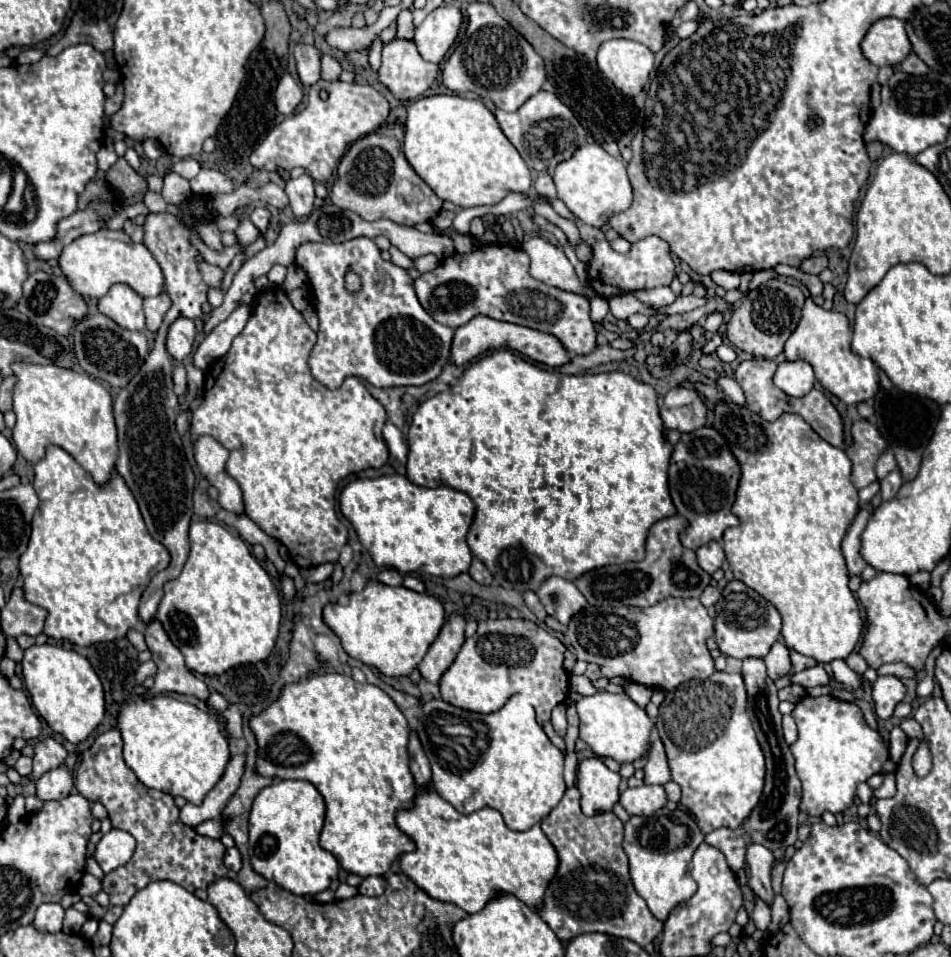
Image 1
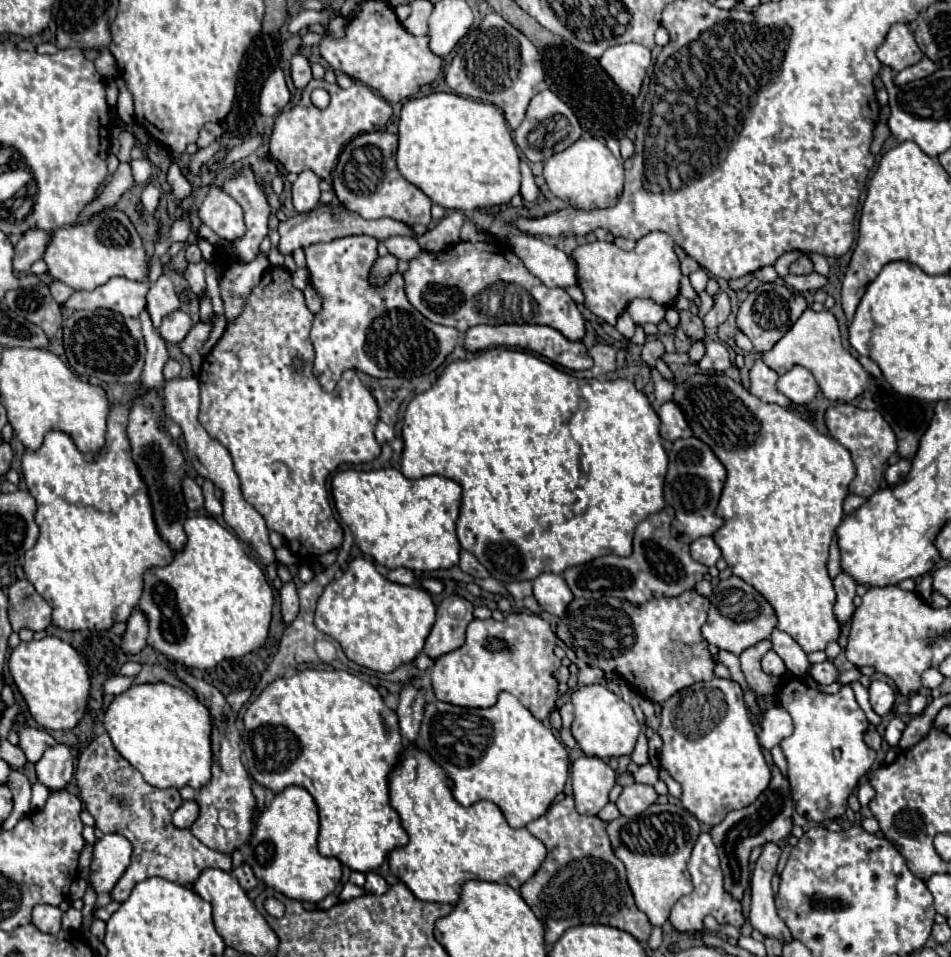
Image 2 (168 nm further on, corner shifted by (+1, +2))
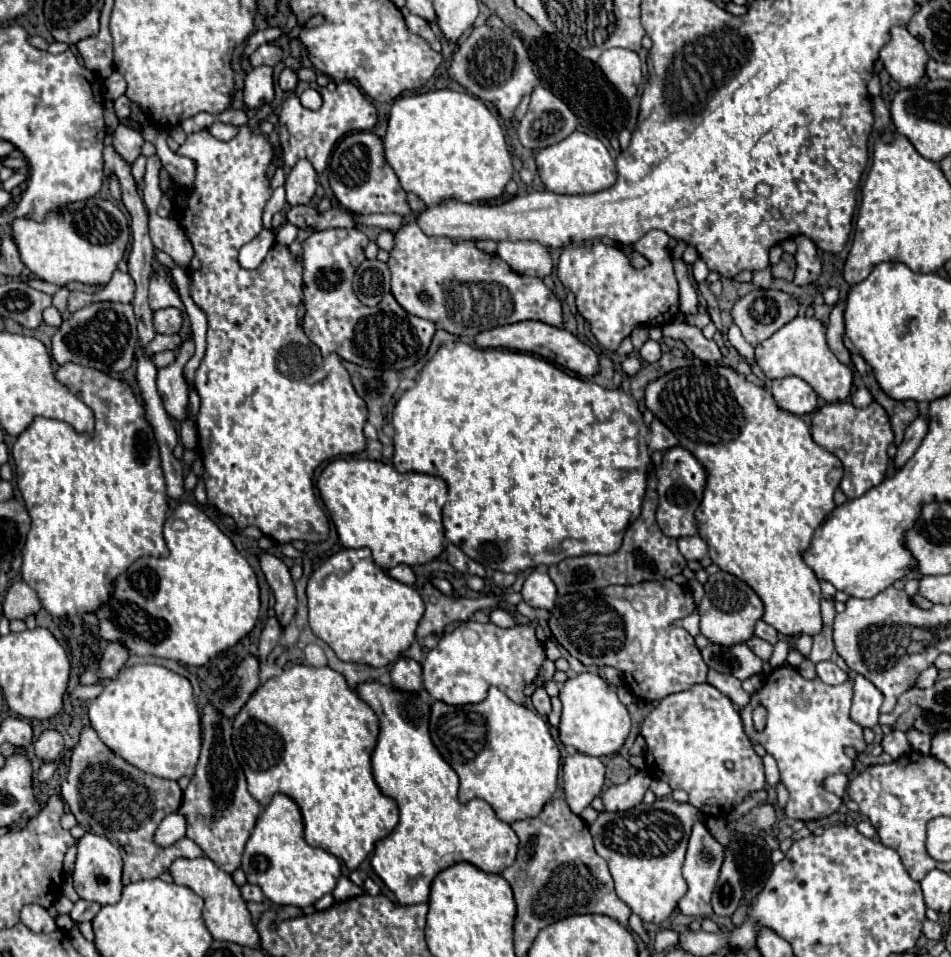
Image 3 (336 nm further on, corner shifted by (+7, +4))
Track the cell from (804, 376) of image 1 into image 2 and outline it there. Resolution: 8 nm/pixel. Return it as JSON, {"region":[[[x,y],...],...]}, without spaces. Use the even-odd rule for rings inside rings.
{"region":[[[792,367],[778,379],[778,391],[796,405],[808,405],[818,393],[818,383],[808,369]]]}

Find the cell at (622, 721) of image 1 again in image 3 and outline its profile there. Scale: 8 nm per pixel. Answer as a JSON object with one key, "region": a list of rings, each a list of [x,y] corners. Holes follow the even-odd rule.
{"region":[[[594,673],[572,675],[560,689],[562,701],[562,721],[560,721],[560,741],[566,747],[574,747],[584,755],[606,757],[620,751],[630,733],[628,709],[620,703],[618,695],[610,685]]]}

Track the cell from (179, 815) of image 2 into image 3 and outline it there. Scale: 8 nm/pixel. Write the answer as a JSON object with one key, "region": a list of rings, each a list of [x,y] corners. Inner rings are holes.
{"region":[[[170,813],[162,819],[154,839],[156,843],[160,843],[160,847],[168,847],[178,839],[182,839],[184,833],[186,833],[186,819],[180,813]]]}

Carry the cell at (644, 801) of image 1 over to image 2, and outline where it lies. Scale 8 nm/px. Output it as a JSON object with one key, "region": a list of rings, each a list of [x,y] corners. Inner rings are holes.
{"region":[[[634,783],[622,789],[616,807],[624,817],[634,817],[638,813],[644,813],[654,801],[656,801],[656,791],[650,785],[642,785],[642,783]]]}

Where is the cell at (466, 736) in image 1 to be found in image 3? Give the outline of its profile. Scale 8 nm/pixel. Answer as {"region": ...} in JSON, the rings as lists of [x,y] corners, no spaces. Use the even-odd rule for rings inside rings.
{"region":[[[490,687],[488,697],[476,705],[454,707],[442,701],[434,701],[430,709],[430,737],[442,759],[460,777],[460,789],[458,789],[460,803],[468,803],[474,797],[484,799],[492,805],[492,809],[504,823],[536,817],[542,811],[544,803],[552,799],[558,787],[556,781],[560,769],[560,751],[550,735],[548,723],[528,707],[516,705],[498,687]]]}

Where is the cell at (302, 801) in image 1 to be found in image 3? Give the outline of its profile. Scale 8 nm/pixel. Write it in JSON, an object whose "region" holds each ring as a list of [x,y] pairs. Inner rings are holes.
{"region":[[[276,793],[270,801],[270,805],[264,809],[264,813],[260,815],[248,843],[242,855],[242,871],[246,873],[248,883],[254,883],[262,889],[262,893],[276,905],[296,905],[296,907],[306,907],[306,905],[314,905],[320,897],[324,897],[326,893],[332,893],[332,889],[336,887],[336,881],[340,877],[340,861],[318,847],[310,847],[304,839],[304,819],[300,813],[300,807],[294,803],[294,799],[290,799],[284,793]]]}

